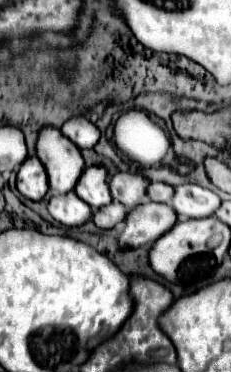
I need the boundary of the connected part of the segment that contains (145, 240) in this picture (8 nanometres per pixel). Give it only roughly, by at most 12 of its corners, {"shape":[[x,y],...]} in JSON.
{"shape":[[163,203],[137,205],[117,239],[121,249],[151,245],[177,221]]}

